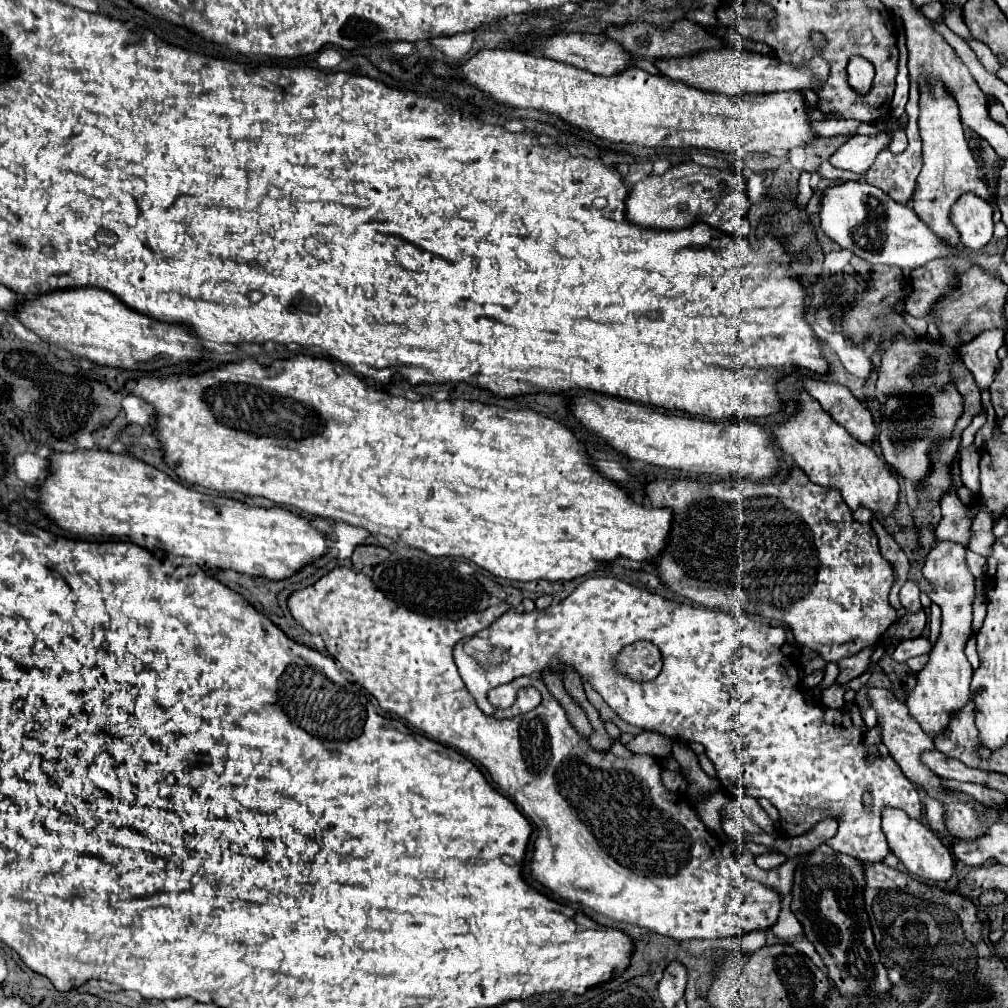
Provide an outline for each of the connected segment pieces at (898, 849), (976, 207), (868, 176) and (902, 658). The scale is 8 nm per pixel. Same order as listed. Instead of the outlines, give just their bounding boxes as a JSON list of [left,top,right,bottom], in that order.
[[882,806,954,880],[952,194,992,250],[864,82,922,204],[892,636,932,662]]

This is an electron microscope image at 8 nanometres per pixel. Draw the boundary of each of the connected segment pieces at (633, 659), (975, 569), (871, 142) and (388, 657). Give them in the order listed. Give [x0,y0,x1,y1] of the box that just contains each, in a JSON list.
[[618,642,662,680],[966,550,986,576],[830,132,890,174],[288,566,780,940]]

